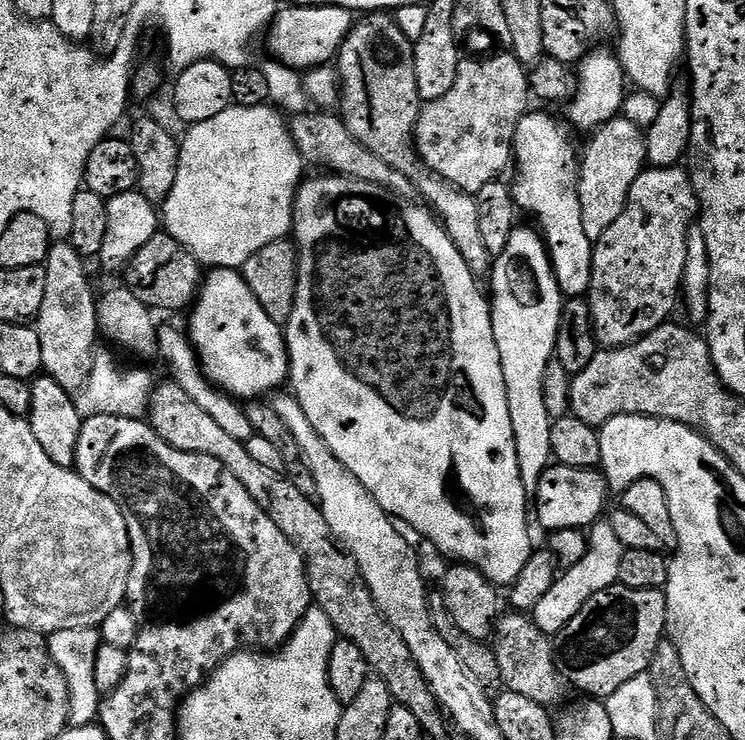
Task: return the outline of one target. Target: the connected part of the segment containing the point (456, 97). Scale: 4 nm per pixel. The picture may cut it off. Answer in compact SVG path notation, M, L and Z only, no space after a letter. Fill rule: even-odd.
M500 54L489 60L461 59L458 66L458 78L454 78L454 86L450 86L442 98L427 101L420 109L420 117L416 123L414 143L417 157L425 168L434 176L439 176L455 188L474 194L486 186L486 182L499 180L510 168L514 160L514 145L518 122L529 111L530 89L528 72L517 56Z

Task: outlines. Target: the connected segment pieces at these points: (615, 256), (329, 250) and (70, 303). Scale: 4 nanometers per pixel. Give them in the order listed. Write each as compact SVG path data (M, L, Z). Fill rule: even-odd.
M651 166L645 167L644 171L641 172L639 178L634 182L634 186L630 186L630 194L628 195L628 201L626 202L626 206L622 210L622 214L618 214L617 220L614 222L614 226L610 226L610 230L606 230L606 234L602 234L602 238L600 240L595 241L594 247L592 249L592 273L590 274L590 286L588 287L588 291L586 293L586 299L588 301L588 309L590 310L590 314L592 315L592 332L596 335L597 345L603 346L605 349L609 348L624 348L628 344L632 344L635 340L640 340L646 334L650 334L655 328L658 326L662 326L663 324L669 323L672 311L675 310L676 304L678 308L678 301L682 296L682 285L684 283L684 271L686 270L686 246L688 245L688 232L693 226L697 223L698 217L700 215L700 200L696 196L696 191L694 190L694 186L692 185L691 175L687 171L683 172L683 167L677 166L675 168L653 168Z
M320 174L317 180L305 179L300 187L296 189L296 201L292 206L292 231L294 243L298 249L296 253L296 297L294 298L294 310L290 314L286 325L286 339L288 341L288 374L290 377L291 391L299 400L302 410L306 410L306 418L310 418L310 426L318 430L318 434L330 446L330 450L370 490L370 494L386 510L391 517L396 517L405 522L410 522L418 534L422 534L425 540L429 540L441 554L449 561L461 564L472 564L482 573L491 584L497 586L510 586L522 574L522 566L531 558L534 551L532 536L528 533L528 516L530 520L530 493L524 489L522 474L518 470L518 450L516 449L516 439L514 438L514 426L510 426L510 406L506 402L506 378L502 378L502 362L498 354L498 342L494 342L494 326L492 325L492 305L489 297L480 293L478 278L466 266L462 254L458 254L458 246L450 242L443 224L423 203L411 204L413 201L407 196L399 196L396 192L391 192L388 188L383 188L370 182L362 182L353 176L338 176L335 174Z
M71 242L53 243L43 263L46 270L46 295L42 298L42 310L38 310L34 321L38 342L42 342L43 375L54 378L62 390L73 394L80 391L86 378L90 378L90 370L98 351L98 296L92 293L84 264L85 261L76 253Z

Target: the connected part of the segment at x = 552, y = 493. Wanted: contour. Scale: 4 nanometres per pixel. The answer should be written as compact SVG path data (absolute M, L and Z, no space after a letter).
M553 463L542 474L534 493L534 516L540 519L540 524L548 528L549 533L567 528L578 528L588 530L593 524L605 515L604 503L608 500L609 481L605 480L603 471L596 468L575 468L565 464Z

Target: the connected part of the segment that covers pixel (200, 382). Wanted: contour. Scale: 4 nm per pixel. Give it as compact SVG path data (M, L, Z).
M161 323L156 330L156 347L158 356L168 363L168 372L171 383L182 386L182 390L186 390L188 397L203 410L205 414L210 414L210 418L222 430L226 430L226 434L230 434L233 438L242 441L251 439L254 435L250 422L246 418L241 401L231 397L226 392L220 391L216 385L212 384L204 374L203 368L200 366L199 360L196 358L196 350L192 347L192 341L185 329L180 328L176 324Z

